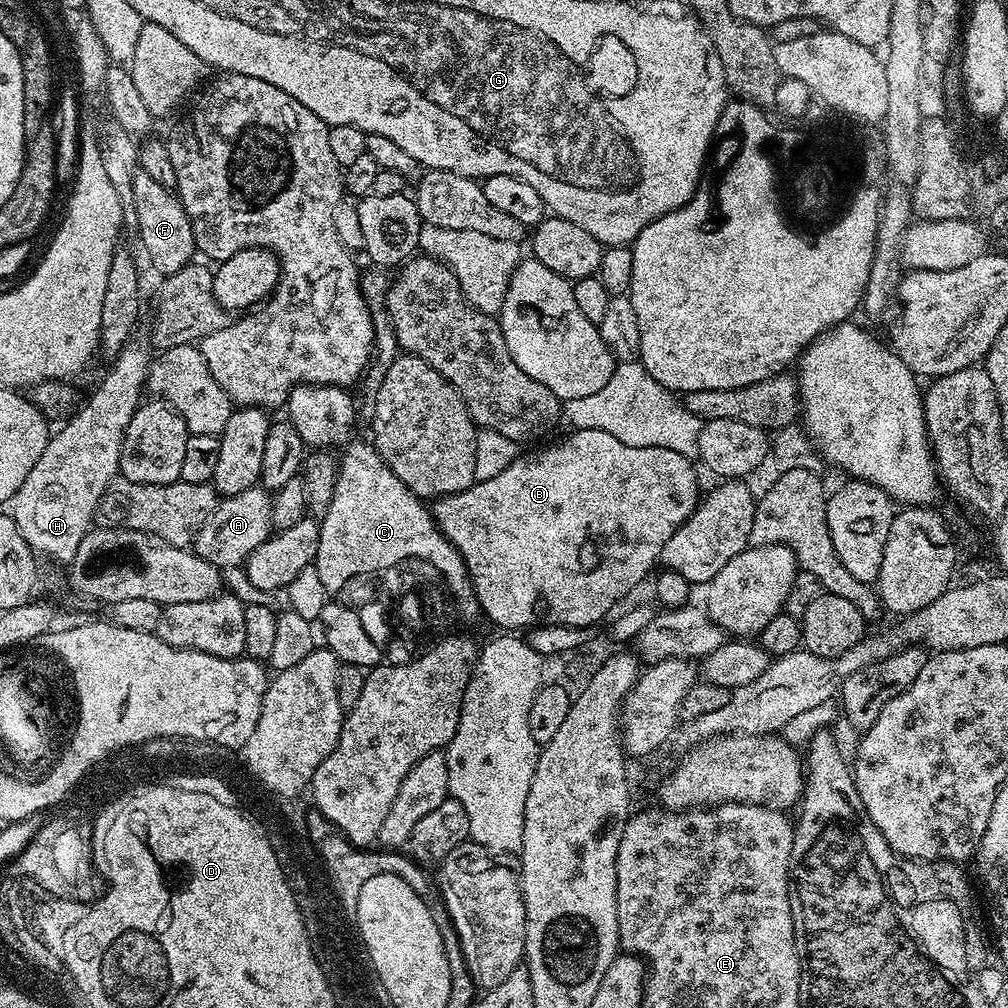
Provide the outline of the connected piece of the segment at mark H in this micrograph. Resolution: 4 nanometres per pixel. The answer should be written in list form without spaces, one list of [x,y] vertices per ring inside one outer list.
[[[139,338],[128,341],[128,345],[111,361],[112,366],[101,378],[96,393],[67,417],[64,423],[68,424],[49,435],[42,458],[34,462],[34,470],[26,474],[26,482],[22,482],[12,495],[12,521],[32,551],[41,557],[49,556],[63,566],[72,563],[83,536],[93,527],[96,507],[105,490],[112,480],[117,479],[126,426],[130,426],[130,418],[134,418],[142,403],[148,369],[154,359],[153,349],[145,344]]]

